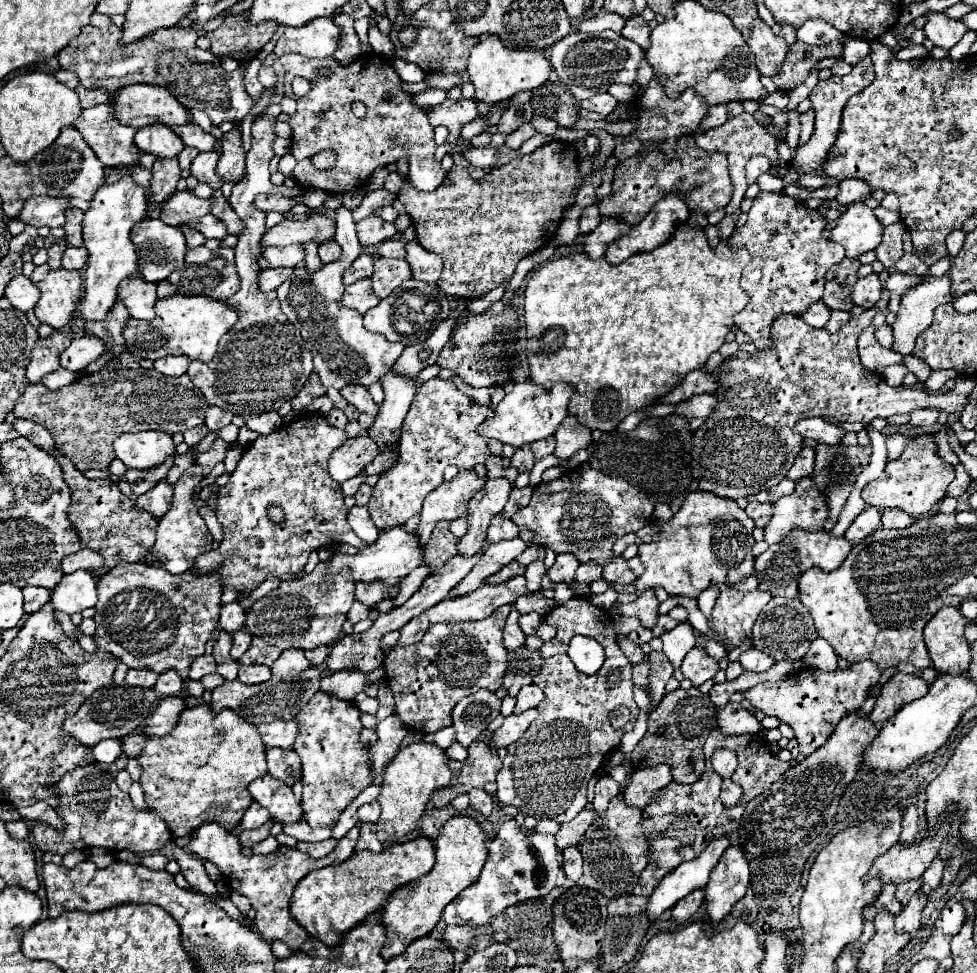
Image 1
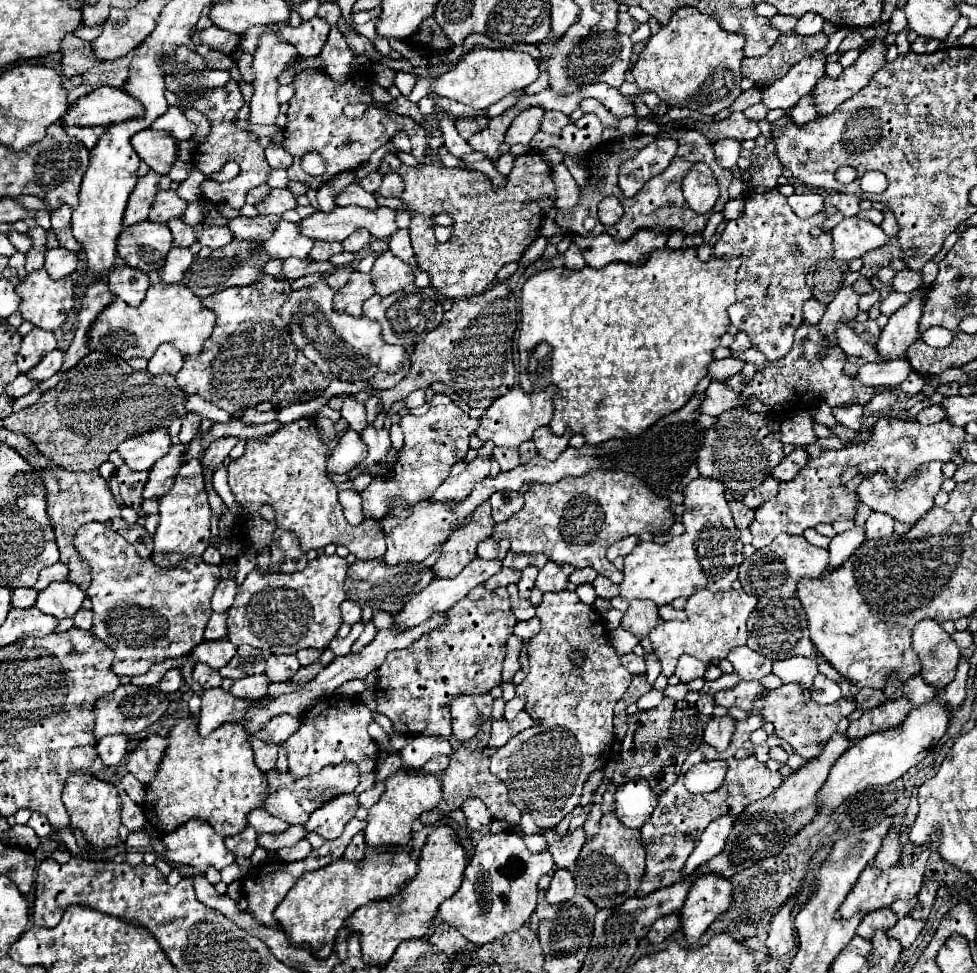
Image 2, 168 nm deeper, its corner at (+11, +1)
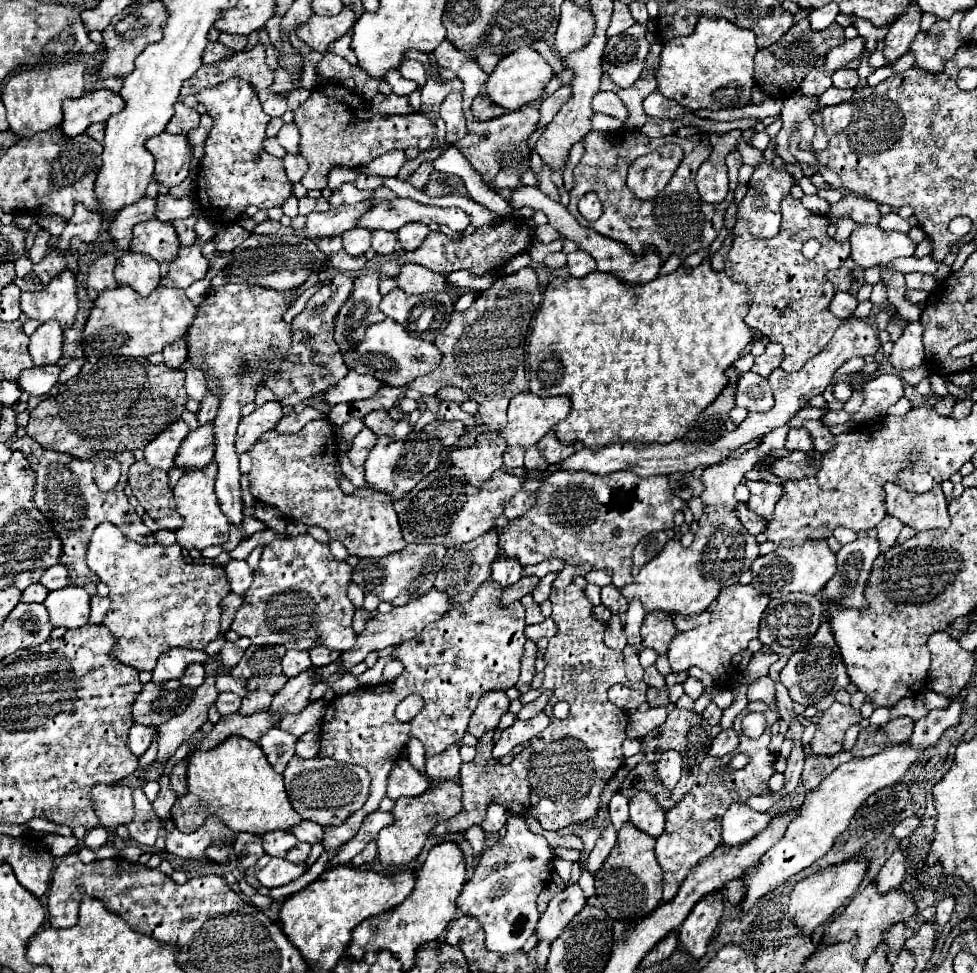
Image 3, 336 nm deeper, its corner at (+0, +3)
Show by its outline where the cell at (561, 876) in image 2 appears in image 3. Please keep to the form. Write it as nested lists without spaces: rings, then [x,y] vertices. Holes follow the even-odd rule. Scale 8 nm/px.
[[[566,885],[560,893],[554,895],[550,901],[546,913],[540,917],[536,925],[536,937],[540,941],[554,943],[560,933],[566,929],[566,925],[572,921],[572,917],[586,905],[580,885]]]

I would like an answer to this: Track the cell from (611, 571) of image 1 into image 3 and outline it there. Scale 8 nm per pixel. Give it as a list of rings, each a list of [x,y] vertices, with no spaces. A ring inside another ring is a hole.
[[[614,585],[602,587],[602,605],[604,605],[608,611],[612,611],[614,615],[626,613],[626,609],[628,609],[628,601],[622,597],[622,593],[620,593]]]

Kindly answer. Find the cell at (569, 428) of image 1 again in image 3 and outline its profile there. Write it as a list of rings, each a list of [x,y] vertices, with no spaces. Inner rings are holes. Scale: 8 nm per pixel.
[[[552,433],[548,437],[544,437],[540,441],[540,451],[542,451],[542,457],[548,461],[548,463],[560,463],[564,459],[568,459],[572,453],[574,453],[574,445],[562,445]]]

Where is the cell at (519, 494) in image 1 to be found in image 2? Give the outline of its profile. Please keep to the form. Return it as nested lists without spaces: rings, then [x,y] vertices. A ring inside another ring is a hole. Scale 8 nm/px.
[[[499,491],[491,495],[489,503],[493,507],[491,515],[495,523],[499,523],[499,521],[507,521],[511,515],[515,515],[523,507],[523,495],[519,491]]]

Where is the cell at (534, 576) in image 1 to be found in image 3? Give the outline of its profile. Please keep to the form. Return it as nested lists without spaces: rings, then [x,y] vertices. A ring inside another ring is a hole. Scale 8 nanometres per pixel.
[[[548,573],[546,577],[540,579],[540,583],[536,585],[536,589],[532,591],[532,597],[536,603],[544,603],[548,597],[550,597],[550,591],[552,591],[552,581],[556,579],[556,573]]]

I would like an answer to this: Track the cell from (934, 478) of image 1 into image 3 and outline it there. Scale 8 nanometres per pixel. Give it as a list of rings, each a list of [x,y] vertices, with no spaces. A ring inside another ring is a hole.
[[[894,483],[884,485],[884,491],[886,491],[888,515],[900,519],[904,525],[912,527],[914,531],[950,527],[948,503],[940,485],[922,495],[908,493]]]

